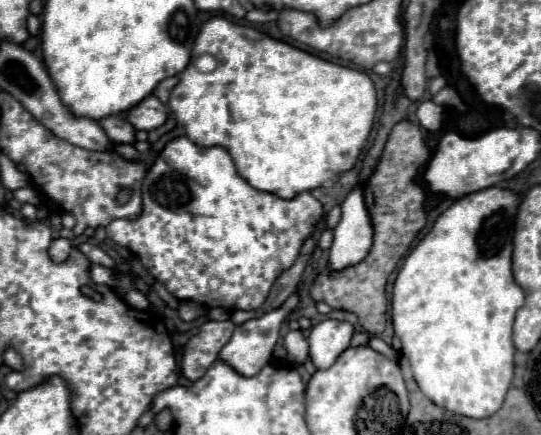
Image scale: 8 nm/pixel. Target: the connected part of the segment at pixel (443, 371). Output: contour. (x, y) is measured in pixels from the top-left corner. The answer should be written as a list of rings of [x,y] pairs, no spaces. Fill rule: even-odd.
[[[489,187],[483,191],[477,191],[473,195],[467,195],[463,199],[459,199],[455,205],[451,205],[445,213],[439,215],[439,219],[435,221],[433,229],[417,243],[417,247],[409,253],[409,257],[405,259],[397,281],[393,285],[393,299],[391,299],[391,319],[393,319],[393,329],[395,335],[401,339],[401,351],[403,355],[409,359],[411,369],[413,369],[413,377],[419,385],[419,389],[423,391],[423,395],[427,399],[433,399],[433,403],[437,403],[437,407],[445,407],[447,411],[453,411],[457,415],[465,415],[471,419],[487,419],[491,415],[495,415],[501,409],[501,403],[505,401],[505,395],[511,387],[513,381],[513,355],[515,355],[515,347],[513,347],[513,339],[511,339],[511,329],[513,329],[513,321],[515,321],[515,313],[517,309],[523,307],[525,303],[525,295],[523,289],[515,283],[513,273],[511,273],[511,251],[513,251],[513,227],[515,227],[515,215],[517,215],[517,207],[519,207],[519,199],[505,189],[499,187]]]

